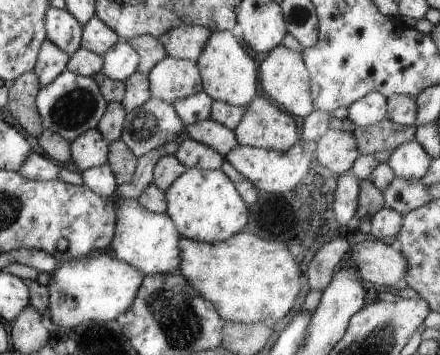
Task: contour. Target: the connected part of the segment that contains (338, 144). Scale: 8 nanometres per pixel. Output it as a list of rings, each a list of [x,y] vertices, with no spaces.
[[[339,129],[328,130],[316,145],[317,162],[340,177],[346,174],[362,155],[355,135]]]

